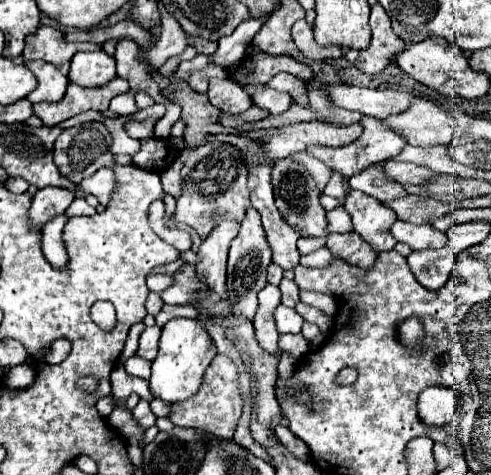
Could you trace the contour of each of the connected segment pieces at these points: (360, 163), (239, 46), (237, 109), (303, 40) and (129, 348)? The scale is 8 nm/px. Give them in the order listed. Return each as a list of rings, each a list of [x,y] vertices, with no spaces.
[[[366,116],[366,118],[362,118],[360,122],[362,122],[362,126],[364,126],[364,132],[362,132],[362,136],[360,136],[362,142],[358,142],[358,146],[354,146],[354,142],[348,144],[348,146],[340,146],[340,148],[322,146],[322,144],[312,144],[312,146],[306,148],[306,152],[308,152],[310,156],[322,160],[328,168],[332,168],[332,170],[340,172],[342,176],[350,178],[350,176],[354,176],[354,174],[360,174],[360,172],[362,172],[366,166],[370,166],[370,164],[384,162],[384,160],[390,160],[390,158],[398,156],[398,154],[404,150],[404,146],[408,144],[402,134],[398,134],[396,130],[392,130],[392,128],[388,128],[388,126],[382,126],[382,122],[376,120],[376,118]]]
[[[268,16],[248,18],[242,22],[230,36],[224,36],[218,40],[218,50],[214,52],[212,62],[226,68],[230,62],[238,62],[246,56],[246,48],[252,44],[252,38],[258,34],[258,30],[264,26]]]
[[[210,78],[208,98],[212,106],[216,106],[222,112],[230,112],[230,114],[240,114],[252,106],[252,100],[244,92],[244,88],[230,78],[224,78],[224,80]]]
[[[300,20],[294,24],[292,28],[292,38],[298,46],[298,50],[306,56],[306,58],[314,58],[314,60],[326,60],[326,58],[340,58],[342,50],[340,46],[318,46],[314,40],[314,32],[312,28],[306,24],[306,20]]]
[[[143,322],[134,324],[132,328],[130,328],[130,334],[128,334],[128,340],[126,340],[126,346],[124,346],[124,350],[122,350],[122,354],[120,354],[119,361],[124,363],[128,358],[134,356],[136,354],[136,348],[138,348],[138,341],[140,334],[142,334],[142,330],[146,328]]]

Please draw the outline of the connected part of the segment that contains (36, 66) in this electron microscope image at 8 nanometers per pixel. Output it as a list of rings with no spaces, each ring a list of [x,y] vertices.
[[[34,60],[34,62],[26,62],[26,66],[34,72],[34,76],[38,78],[38,88],[30,92],[28,100],[30,102],[58,102],[64,98],[66,88],[68,88],[68,78],[56,70],[52,64],[42,62],[42,60]]]

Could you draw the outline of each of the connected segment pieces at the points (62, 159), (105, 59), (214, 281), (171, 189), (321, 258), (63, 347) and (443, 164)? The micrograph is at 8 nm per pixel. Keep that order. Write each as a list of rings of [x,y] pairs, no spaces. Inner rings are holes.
[[[86,122],[74,128],[66,128],[54,144],[54,164],[58,166],[60,174],[74,184],[80,184],[84,178],[92,176],[96,170],[104,166],[114,166],[114,156],[108,150],[112,144],[112,136],[102,122]]]
[[[104,50],[76,52],[68,78],[78,86],[98,88],[116,78],[116,62]]]
[[[224,220],[220,222],[208,238],[202,242],[198,250],[198,276],[206,282],[214,292],[224,296],[226,292],[226,258],[230,242],[238,236],[240,222]]]
[[[174,162],[174,166],[170,166],[170,170],[164,170],[164,172],[160,174],[164,192],[170,194],[170,196],[174,196],[174,198],[182,194],[182,176],[180,176],[182,166],[184,166],[182,162]]]
[[[320,248],[320,250],[316,250],[316,252],[308,254],[308,256],[302,256],[300,264],[302,264],[302,266],[308,266],[308,268],[326,268],[328,262],[332,262],[332,258],[334,258],[334,256],[330,254],[330,250]]]
[[[62,338],[50,346],[50,352],[46,354],[44,360],[46,360],[46,364],[60,364],[68,354],[70,354],[70,342]]]
[[[406,146],[406,150],[394,160],[416,162],[416,164],[428,166],[428,168],[432,168],[436,172],[442,172],[442,174],[462,174],[464,172],[464,168],[450,158],[446,146],[428,146],[428,148]]]

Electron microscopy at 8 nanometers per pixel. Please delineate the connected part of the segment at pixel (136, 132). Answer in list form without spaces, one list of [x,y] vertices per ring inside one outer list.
[[[146,120],[146,122],[126,122],[124,128],[132,138],[138,138],[138,140],[154,136],[154,122],[150,122],[150,120]]]

